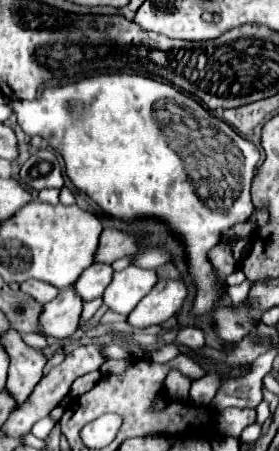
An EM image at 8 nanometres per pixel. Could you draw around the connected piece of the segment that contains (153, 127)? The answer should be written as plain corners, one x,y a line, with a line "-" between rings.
98,74
68,86
44,88
42,96
34,100
34,106
32,102
18,102
16,116
18,122
22,118
20,126
28,136
42,136
50,142
50,146
64,158
70,182
88,194
104,212
122,220
132,220
132,216
158,216
168,222
168,226
184,240
190,258
190,274
198,288
194,314
208,312
220,296
220,286
206,254
220,242
220,234
226,228
246,222
254,212
250,180
260,160
258,148
238,136
226,122
206,112
194,98
184,96
170,84
140,74

